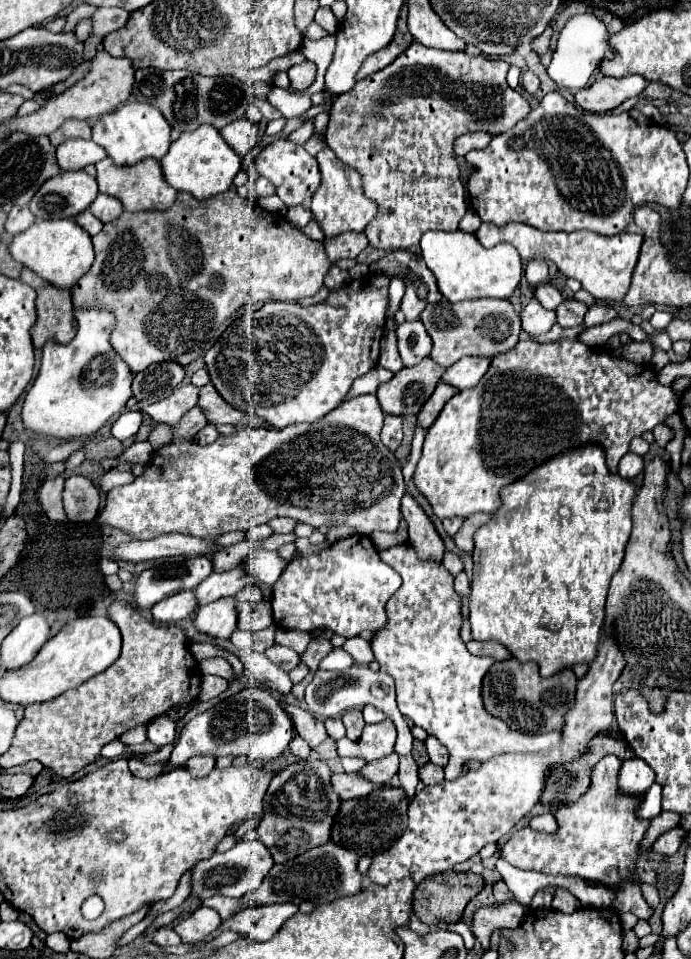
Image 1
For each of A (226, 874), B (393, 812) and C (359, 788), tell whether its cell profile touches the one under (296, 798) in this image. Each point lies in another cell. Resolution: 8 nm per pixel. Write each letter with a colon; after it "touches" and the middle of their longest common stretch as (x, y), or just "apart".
A: touches (268, 850)
B: touches (333, 820)
C: touches (333, 789)

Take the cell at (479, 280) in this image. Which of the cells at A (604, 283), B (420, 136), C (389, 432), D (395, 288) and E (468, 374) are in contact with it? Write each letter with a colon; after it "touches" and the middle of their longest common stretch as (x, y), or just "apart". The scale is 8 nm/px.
A: touches (501, 243)
B: touches (434, 230)
C: apart
D: apart
E: apart

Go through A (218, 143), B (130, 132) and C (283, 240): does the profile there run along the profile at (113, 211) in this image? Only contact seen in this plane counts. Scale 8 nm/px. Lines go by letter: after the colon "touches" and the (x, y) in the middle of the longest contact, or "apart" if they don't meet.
A: apart
B: apart
C: touches (114, 219)

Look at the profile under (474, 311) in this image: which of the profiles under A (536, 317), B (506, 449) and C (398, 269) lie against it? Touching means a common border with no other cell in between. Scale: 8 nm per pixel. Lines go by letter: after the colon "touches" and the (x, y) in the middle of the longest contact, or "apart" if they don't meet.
A: touches (521, 324)
B: touches (508, 350)
C: touches (427, 305)

